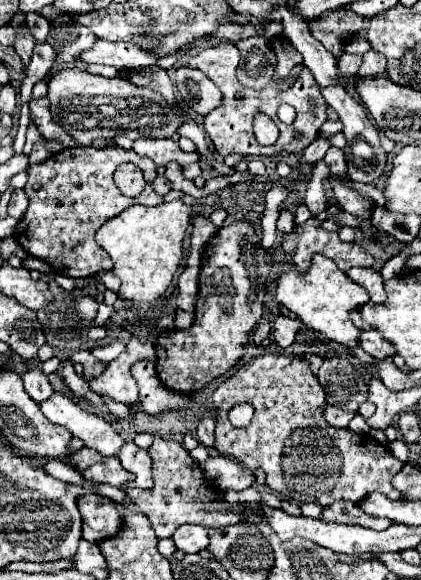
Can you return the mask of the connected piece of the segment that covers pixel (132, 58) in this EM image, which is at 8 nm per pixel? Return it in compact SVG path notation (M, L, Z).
M98 39L92 49L80 55L80 61L82 63L104 63L120 71L126 71L126 69L150 67L158 61L158 55L156 51L144 51L142 47L132 45L132 43L110 43L110 41Z

